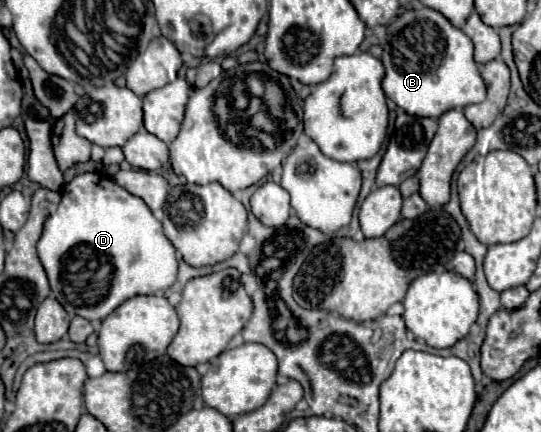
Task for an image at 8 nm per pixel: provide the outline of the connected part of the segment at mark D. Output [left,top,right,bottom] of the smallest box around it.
[38,172,178,320]

